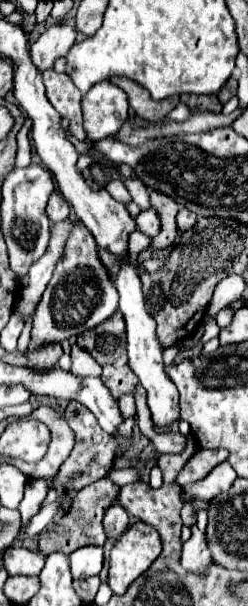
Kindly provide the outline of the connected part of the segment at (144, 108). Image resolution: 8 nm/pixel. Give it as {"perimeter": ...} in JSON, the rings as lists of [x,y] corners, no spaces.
{"perimeter":[[[115,76],[115,78],[111,78],[109,82],[115,84],[115,86],[119,86],[119,88],[127,94],[131,108],[133,108],[139,116],[143,116],[145,120],[161,120],[161,118],[165,118],[165,116],[179,104],[179,96],[171,96],[171,98],[167,98],[167,100],[155,102],[155,100],[151,98],[151,94],[149,94],[147,88],[139,86],[139,84],[133,82],[133,80],[127,80],[127,78]]]}

